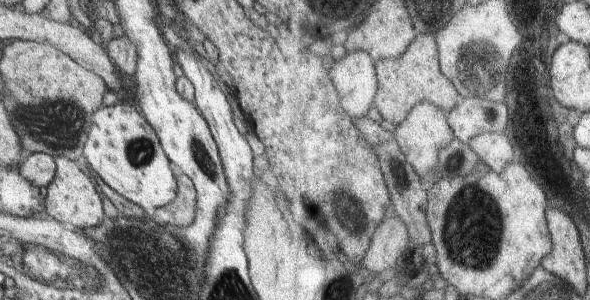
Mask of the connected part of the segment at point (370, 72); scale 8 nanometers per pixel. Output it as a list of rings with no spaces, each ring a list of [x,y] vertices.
[[[365,50],[347,51],[345,54],[349,56],[343,56],[343,60],[333,68],[333,82],[337,82],[349,114],[363,120],[376,107],[380,90],[378,64]]]

